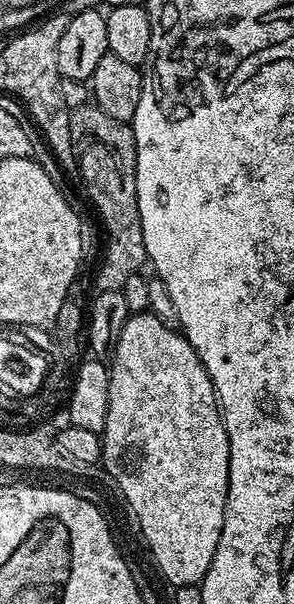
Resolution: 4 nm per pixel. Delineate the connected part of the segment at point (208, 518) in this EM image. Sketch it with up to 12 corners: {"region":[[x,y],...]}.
{"region":[[131,313],[101,468],[171,586],[216,555],[230,482],[212,379]]}

